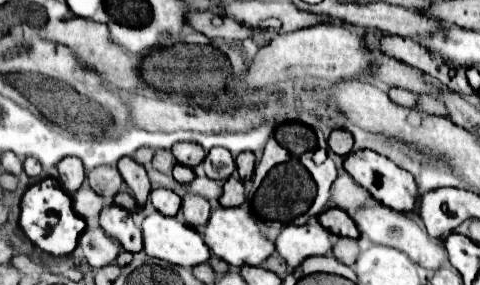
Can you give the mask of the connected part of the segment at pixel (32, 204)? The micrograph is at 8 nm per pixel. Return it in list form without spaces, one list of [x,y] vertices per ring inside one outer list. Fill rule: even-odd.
[[[45,178],[25,192],[21,200],[21,220],[19,220],[23,232],[27,238],[41,248],[43,252],[55,254],[55,256],[65,256],[71,254],[77,246],[77,238],[85,228],[83,218],[79,218],[71,206],[71,196],[61,188],[59,180],[55,178]]]

